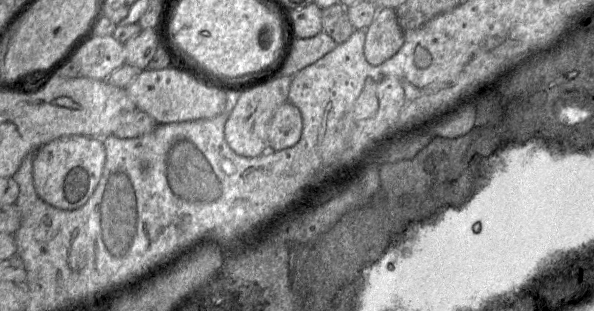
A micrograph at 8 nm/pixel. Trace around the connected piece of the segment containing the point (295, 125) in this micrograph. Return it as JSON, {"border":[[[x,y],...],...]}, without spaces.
{"border":[[[289,101],[274,113],[267,130],[267,146],[272,151],[292,147],[300,138],[302,118],[299,110]]]}

